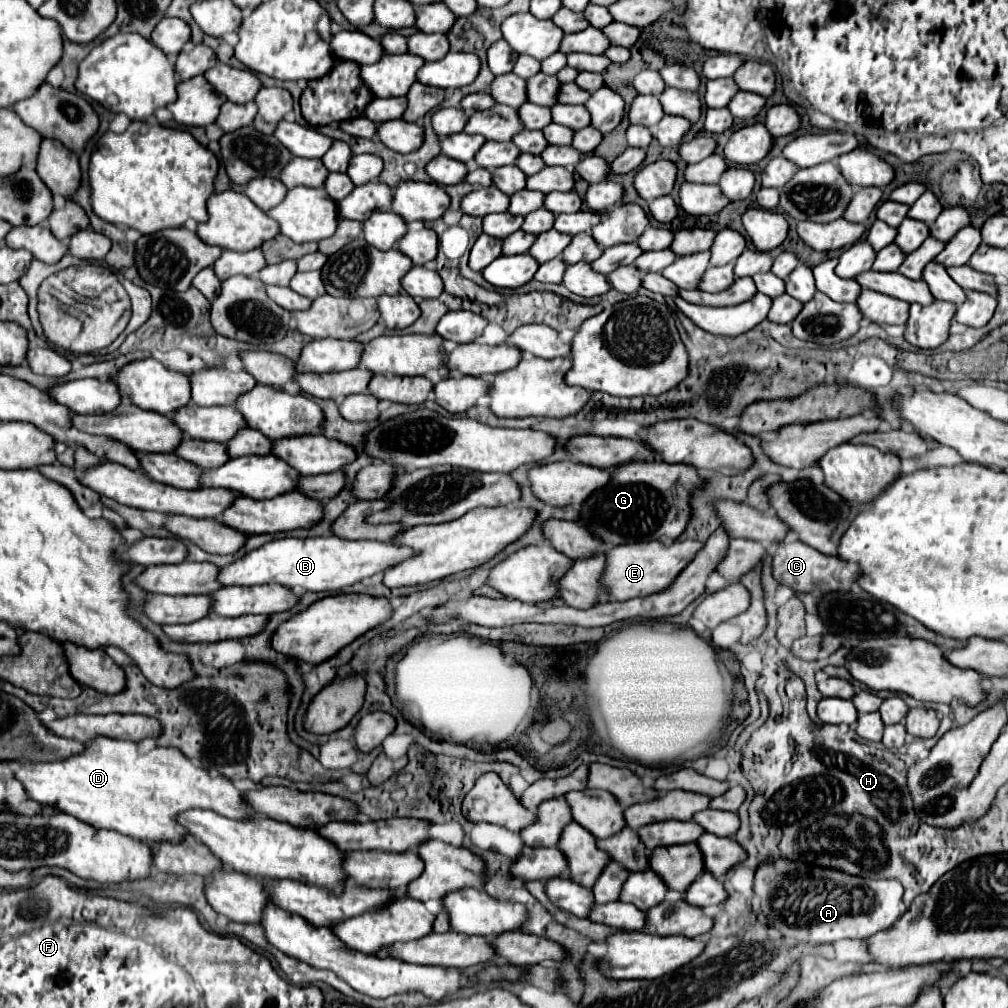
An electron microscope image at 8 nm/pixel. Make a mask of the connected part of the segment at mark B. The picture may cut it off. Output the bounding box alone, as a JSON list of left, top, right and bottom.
[217,535,411,591]

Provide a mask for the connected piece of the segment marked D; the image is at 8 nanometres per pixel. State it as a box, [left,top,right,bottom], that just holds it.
[15,737,249,841]

